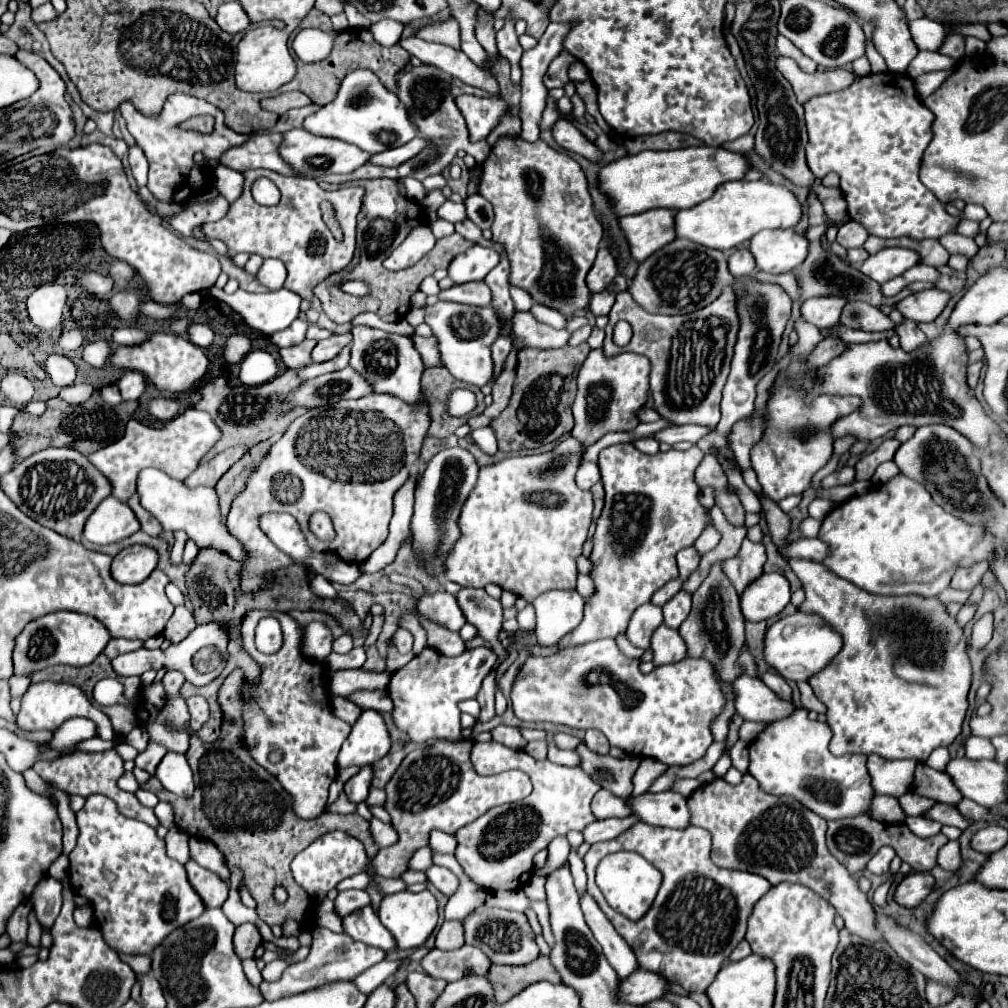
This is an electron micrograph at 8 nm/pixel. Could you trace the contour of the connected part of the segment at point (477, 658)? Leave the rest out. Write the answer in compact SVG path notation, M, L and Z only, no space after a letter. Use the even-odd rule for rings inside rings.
M425 648L409 664L391 674L389 680L389 698L393 700L393 722L395 726L409 734L411 742L427 742L431 738L461 740L459 726L459 700L475 698L483 678L489 674L497 656L491 648L473 648L465 650L457 658L447 658L435 648Z

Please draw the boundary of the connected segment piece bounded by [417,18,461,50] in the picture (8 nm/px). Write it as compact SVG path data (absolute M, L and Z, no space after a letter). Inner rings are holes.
M447 20L441 24L433 24L433 26L425 26L417 32L419 38L427 40L427 42L439 42L439 44L447 44L451 48L461 48L461 38L459 38L459 24L457 20Z

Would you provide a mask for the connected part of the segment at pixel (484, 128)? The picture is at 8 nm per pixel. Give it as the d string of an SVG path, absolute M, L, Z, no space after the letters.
M459 94L455 96L455 104L459 106L463 118L467 120L471 140L485 138L491 128L497 124L497 120L507 112L507 104L499 96L491 98L479 98L471 94Z

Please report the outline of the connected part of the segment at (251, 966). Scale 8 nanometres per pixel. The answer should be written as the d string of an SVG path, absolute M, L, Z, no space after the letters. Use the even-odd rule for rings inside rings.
M255 958L243 960L243 970L245 970L245 976L247 976L247 980L249 980L253 986L259 986L259 984L263 982L263 978L261 978L261 972L259 972L259 968L257 968L257 962L255 962Z

